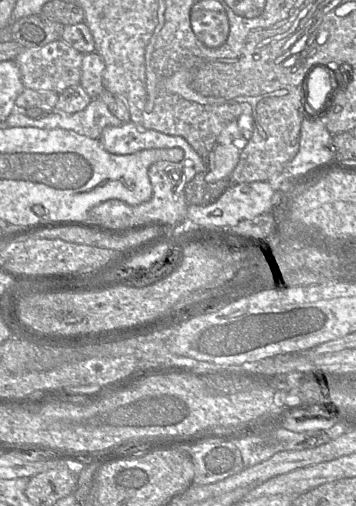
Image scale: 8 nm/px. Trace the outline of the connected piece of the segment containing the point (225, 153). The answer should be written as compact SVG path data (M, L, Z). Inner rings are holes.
M218 143L209 153L210 156L210 169L204 171L204 178L208 183L214 183L219 180L225 179L231 175L236 167L242 145L238 143Z

